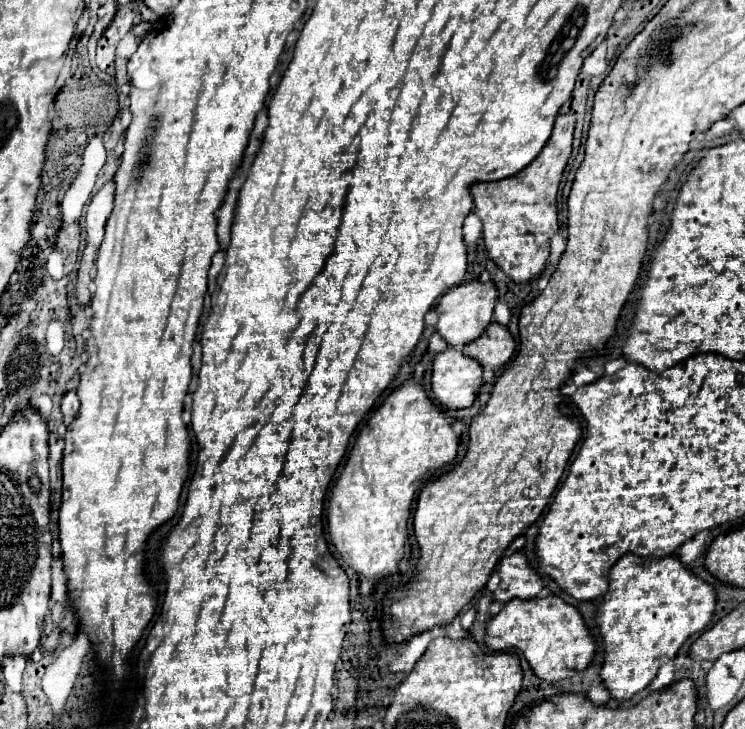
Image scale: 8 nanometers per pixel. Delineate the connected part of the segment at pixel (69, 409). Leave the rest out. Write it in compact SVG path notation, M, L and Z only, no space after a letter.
M70 390L70 392L64 394L64 398L62 398L62 406L60 406L60 408L62 408L64 420L72 420L72 418L76 416L76 412L78 412L78 408L80 408L80 402L78 402L74 390Z

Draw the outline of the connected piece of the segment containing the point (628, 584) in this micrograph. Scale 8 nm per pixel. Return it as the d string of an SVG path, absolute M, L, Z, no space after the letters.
M624 554L612 566L610 588L596 614L606 650L600 676L612 698L624 702L642 692L656 678L658 668L672 660L692 634L710 624L714 610L716 588L694 576L678 556L650 560Z

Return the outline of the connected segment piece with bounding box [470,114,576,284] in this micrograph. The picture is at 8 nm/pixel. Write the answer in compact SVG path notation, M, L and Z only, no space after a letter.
M558 114L550 140L524 170L498 182L476 182L470 186L474 214L484 224L486 252L492 262L518 284L540 276L548 264L550 236L558 230L556 194L572 154L574 124L574 114Z

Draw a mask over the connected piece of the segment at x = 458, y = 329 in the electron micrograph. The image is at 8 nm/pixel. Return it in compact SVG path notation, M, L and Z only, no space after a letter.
M478 280L464 282L460 286L452 288L452 292L446 292L440 298L438 306L434 308L438 314L436 332L446 340L448 346L462 348L468 342L476 340L476 336L480 336L492 324L494 304L496 304L496 286L492 282L488 282L488 284L482 284Z

